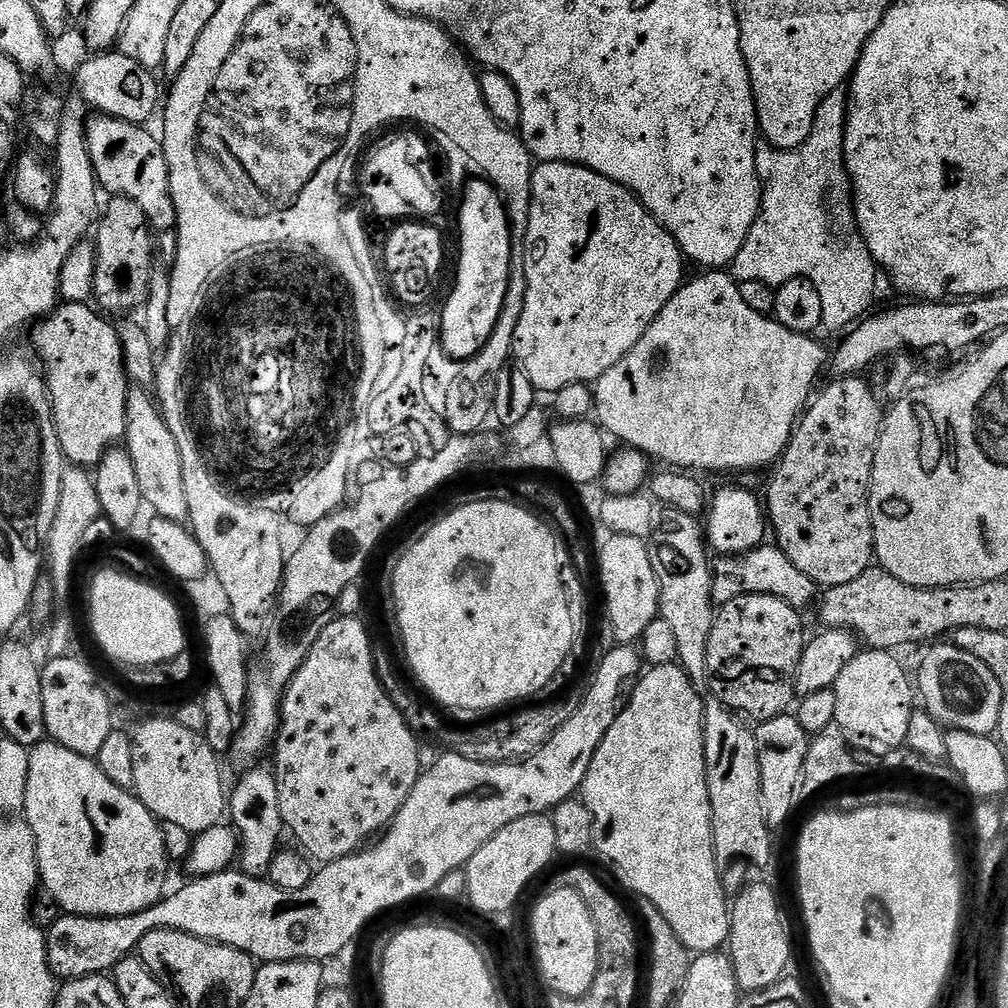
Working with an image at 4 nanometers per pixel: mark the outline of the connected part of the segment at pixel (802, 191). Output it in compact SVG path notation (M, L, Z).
M847 87L838 90L830 90L826 98L822 98L822 106L818 106L818 114L814 118L814 130L810 130L810 138L802 142L794 150L784 152L781 148L774 148L771 144L764 142L756 149L756 172L760 176L762 191L760 194L760 213L742 246L738 250L736 260L730 266L730 272L740 284L746 282L766 282L766 286L778 289L791 280L808 280L818 290L818 298L822 298L822 328L823 331L840 332L851 329L857 322L865 319L873 307L872 299L876 296L876 272L878 265L868 252L866 242L860 236L860 227L856 225L856 214L852 211L852 179L848 176L848 168L844 164L844 131L846 130L846 118L848 117L848 89Z

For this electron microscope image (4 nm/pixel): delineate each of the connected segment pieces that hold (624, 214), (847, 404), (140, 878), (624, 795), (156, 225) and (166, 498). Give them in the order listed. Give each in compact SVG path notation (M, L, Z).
M565 160L558 162L540 162L532 169L532 201L530 202L530 226L526 229L526 306L522 310L522 318L518 318L518 330L514 330L511 359L530 378L537 393L554 394L562 390L562 386L575 384L591 385L610 366L614 366L650 330L654 318L662 314L666 302L674 298L674 294L685 283L684 264L686 257L680 247L658 221L644 209L635 194L626 191L621 184L598 174L594 170L584 168L580 164L568 164Z
M845 376L833 381L829 388L819 389L818 395L800 417L787 450L771 473L768 502L766 500L766 516L771 531L776 531L775 543L802 574L824 590L846 586L846 582L854 582L858 574L873 567L876 543L868 491L872 485L876 447L886 415L885 409L880 409L881 398L872 391L867 379Z
M46 738L41 744L37 744L28 753L28 777L26 778L22 815L27 820L36 839L36 866L39 883L56 899L57 906L65 913L74 916L125 916L153 908L157 902L164 899L166 895L164 883L168 880L170 861L166 854L166 846L162 846L161 821L157 820L150 810L146 810L143 802L129 789L114 786L114 782L110 782L110 778L106 778L106 774L102 774L95 759L82 754L74 754L74 750L66 750L66 746L56 743L51 738Z
M658 664L649 667L635 681L634 687L631 689L632 697L630 697L630 692L626 703L616 716L614 726L610 726L610 730L606 730L606 734L590 762L590 770L586 770L586 778L582 785L582 799L594 818L592 847L595 855L598 854L602 859L609 860L620 871L621 882L630 891L637 892L637 897L640 900L649 900L651 904L658 906L662 918L666 918L666 922L670 922L670 930L674 930L674 934L678 934L678 938L688 947L689 952L703 954L721 951L727 945L732 917L730 915L730 900L722 890L722 882L718 878L718 866L714 858L712 811L710 810L710 794L706 786L706 758L704 757L704 700L696 693L696 688L697 685L688 677L688 673L676 664Z
M99 114L93 117L87 121L84 133L97 185L103 191L105 188L109 197L121 196L130 198L130 202L138 202L138 210L146 214L149 225L157 233L171 233L176 226L176 207L170 194L174 177L166 162L163 143L139 124Z
M132 386L128 389L124 440L130 462L134 462L134 474L138 474L138 490L142 490L144 504L152 507L156 516L184 524L188 520L188 508L182 478L182 457L162 412L145 388Z

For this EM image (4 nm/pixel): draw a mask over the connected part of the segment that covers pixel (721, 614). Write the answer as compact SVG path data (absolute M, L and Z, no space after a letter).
M750 593L719 605L706 650L711 695L749 721L785 715L794 704L794 681L806 643L800 616L797 608L770 594Z

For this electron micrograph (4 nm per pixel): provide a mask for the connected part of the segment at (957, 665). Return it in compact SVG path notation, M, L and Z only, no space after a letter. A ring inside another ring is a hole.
M936 642L928 650L920 664L920 684L918 680L918 696L924 699L923 711L929 712L945 729L991 737L1002 714L1002 686L998 686L998 678L994 678L994 674L990 674L990 670L978 662L974 654L962 650L954 642Z

